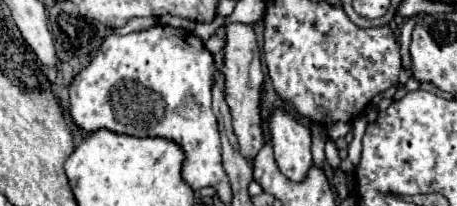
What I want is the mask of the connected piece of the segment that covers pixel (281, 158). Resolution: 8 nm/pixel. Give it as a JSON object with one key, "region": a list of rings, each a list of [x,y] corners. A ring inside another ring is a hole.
{"region":[[[282,108],[270,110],[268,124],[278,168],[294,182],[304,180],[308,168],[312,166],[310,128]]]}

